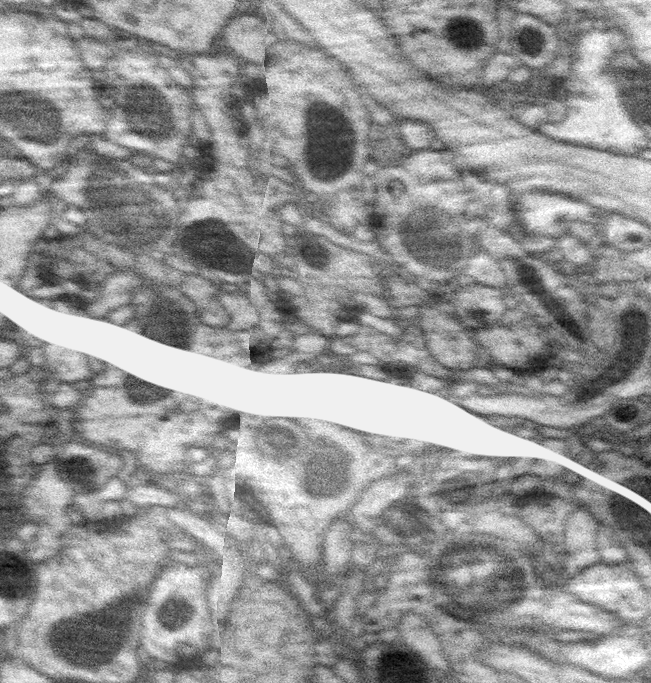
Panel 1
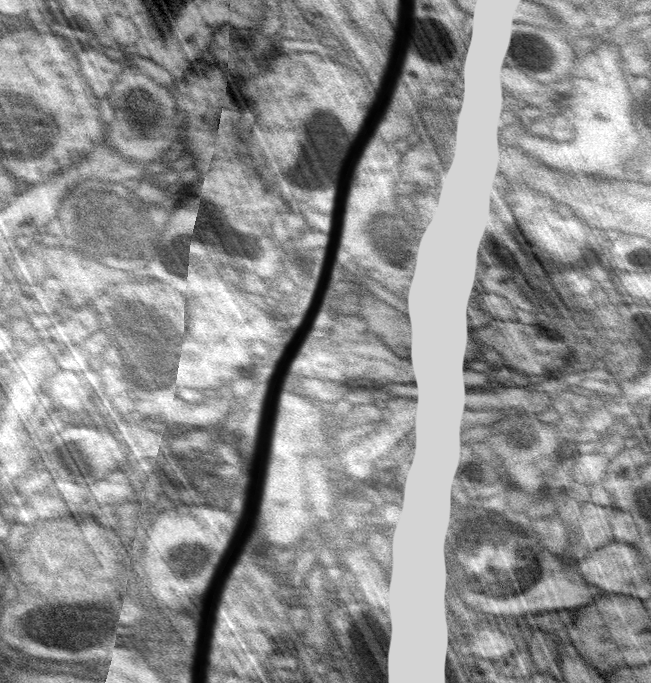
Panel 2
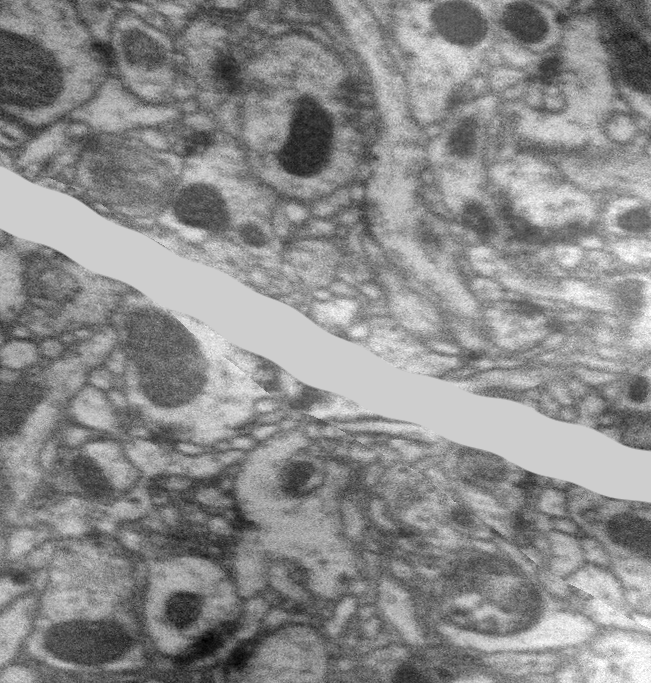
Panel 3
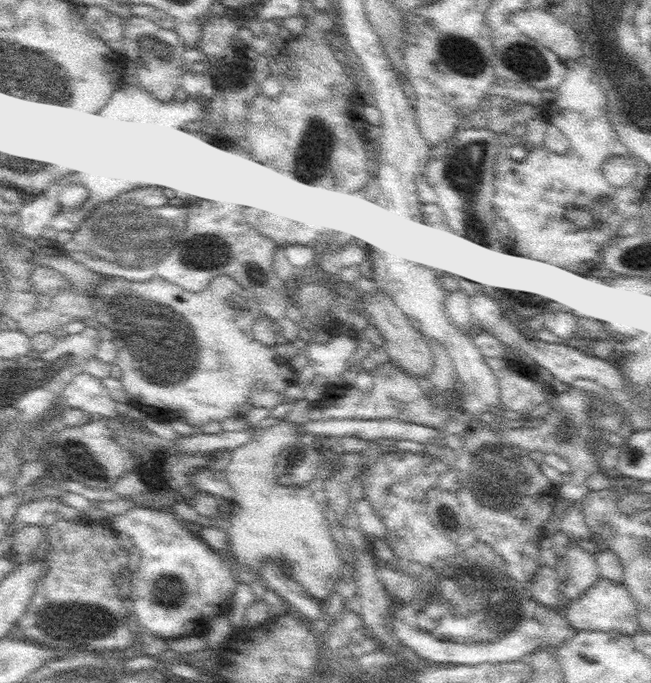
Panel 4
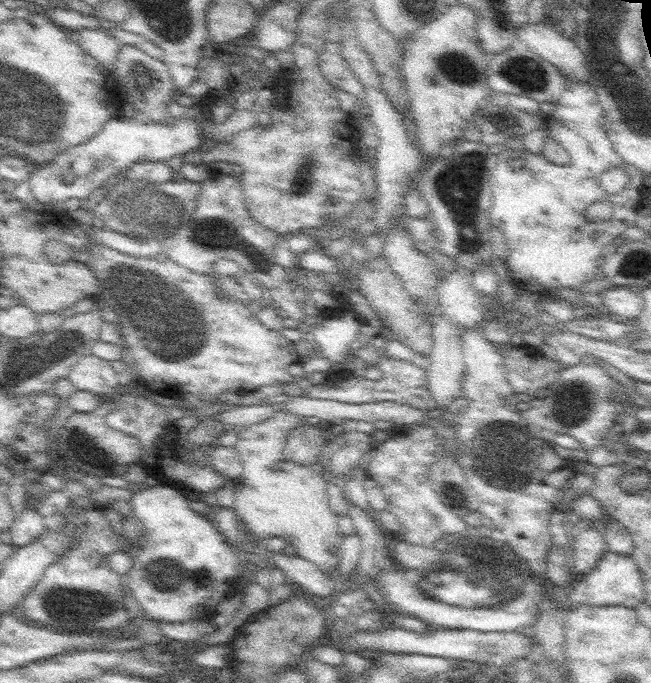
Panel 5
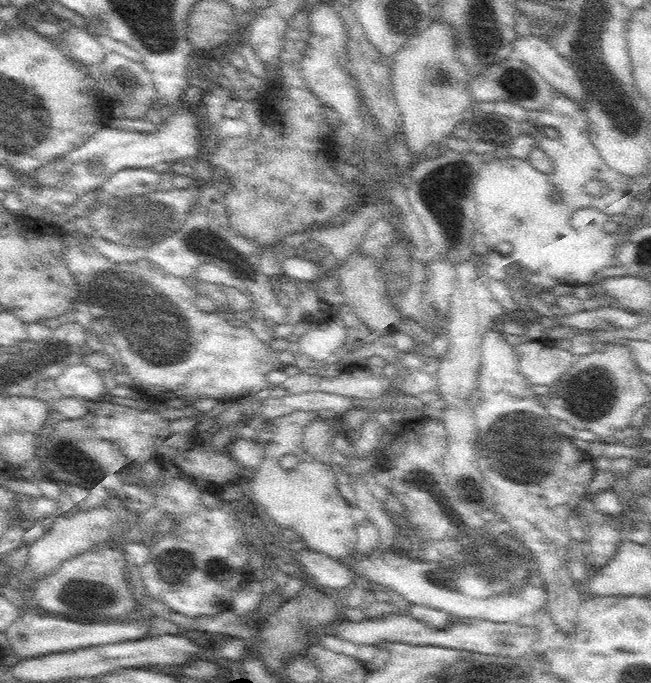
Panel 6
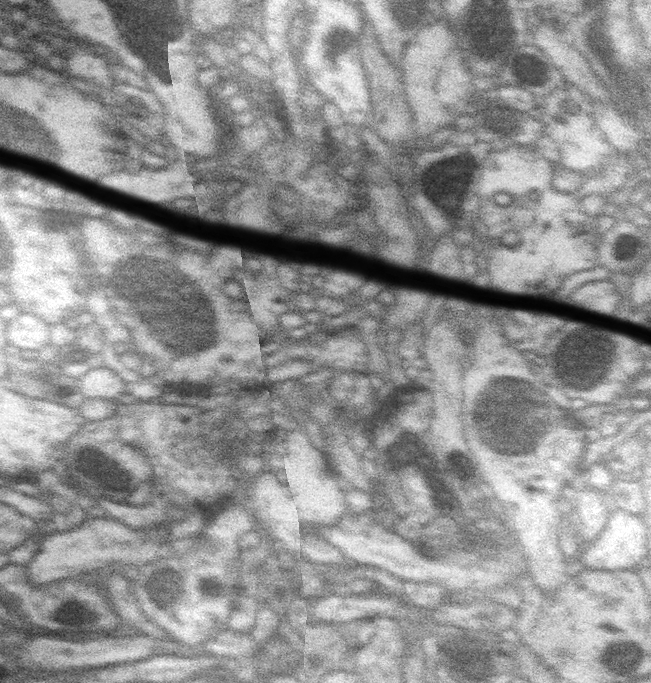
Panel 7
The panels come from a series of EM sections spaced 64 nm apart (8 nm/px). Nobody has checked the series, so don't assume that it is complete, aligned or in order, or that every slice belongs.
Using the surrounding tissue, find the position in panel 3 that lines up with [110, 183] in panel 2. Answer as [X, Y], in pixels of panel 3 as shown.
[118, 130]

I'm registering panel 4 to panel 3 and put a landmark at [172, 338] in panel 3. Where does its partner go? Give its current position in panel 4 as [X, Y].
[163, 323]

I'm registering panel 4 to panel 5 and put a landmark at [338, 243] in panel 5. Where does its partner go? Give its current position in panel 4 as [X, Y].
[334, 258]

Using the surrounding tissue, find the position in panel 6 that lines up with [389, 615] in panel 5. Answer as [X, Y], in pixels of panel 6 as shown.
[403, 607]

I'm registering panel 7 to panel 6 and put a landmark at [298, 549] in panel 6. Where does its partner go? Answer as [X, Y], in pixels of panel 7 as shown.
[291, 566]

